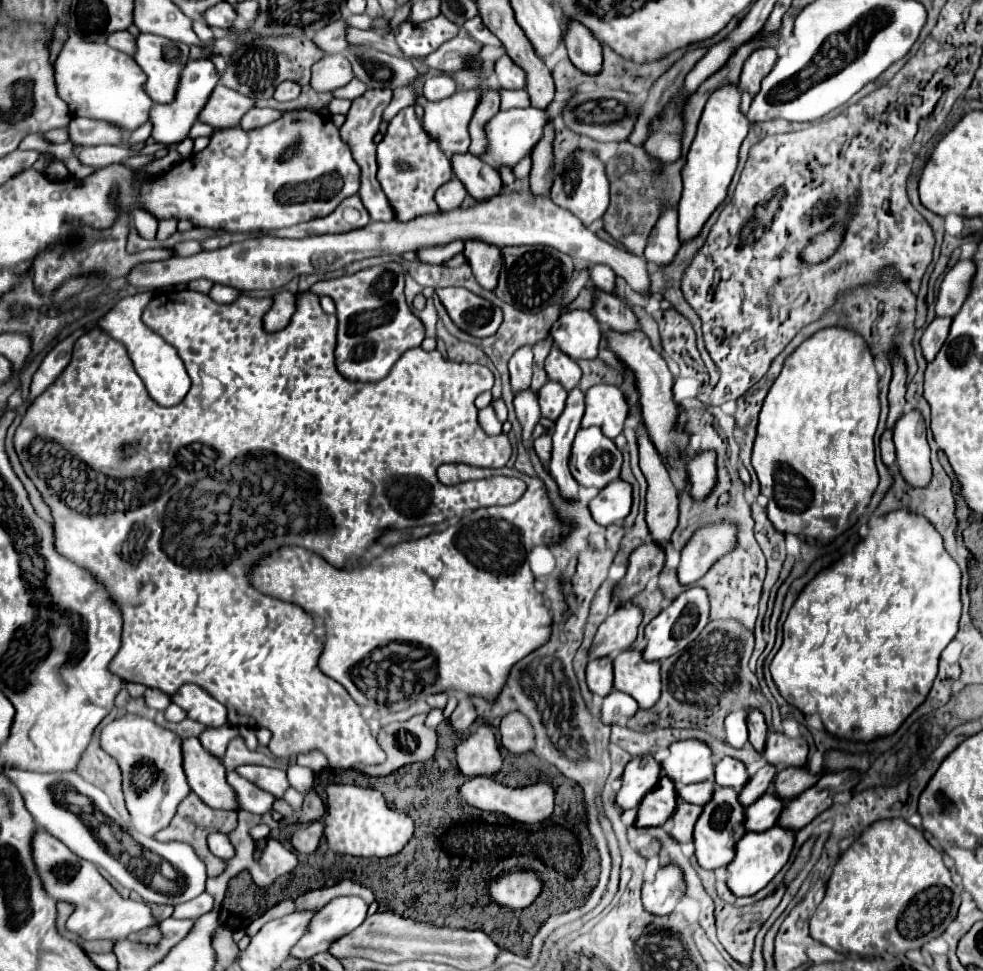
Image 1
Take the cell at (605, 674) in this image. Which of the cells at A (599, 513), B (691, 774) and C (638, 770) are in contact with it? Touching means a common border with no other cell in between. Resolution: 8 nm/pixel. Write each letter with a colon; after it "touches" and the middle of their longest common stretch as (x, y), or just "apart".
A: apart
B: apart
C: apart

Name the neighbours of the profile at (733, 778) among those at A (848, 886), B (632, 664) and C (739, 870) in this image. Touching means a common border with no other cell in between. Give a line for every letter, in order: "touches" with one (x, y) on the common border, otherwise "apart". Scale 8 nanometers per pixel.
A: apart
B: apart
C: apart

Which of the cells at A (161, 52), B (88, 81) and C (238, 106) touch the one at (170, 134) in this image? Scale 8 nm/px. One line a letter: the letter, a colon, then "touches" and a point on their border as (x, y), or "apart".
A: touches (176, 87)
B: touches (148, 111)
C: touches (207, 100)

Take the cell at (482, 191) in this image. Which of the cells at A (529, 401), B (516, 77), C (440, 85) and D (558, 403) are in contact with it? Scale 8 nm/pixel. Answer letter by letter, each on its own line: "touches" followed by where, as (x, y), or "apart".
A: apart
B: apart
C: apart
D: apart

